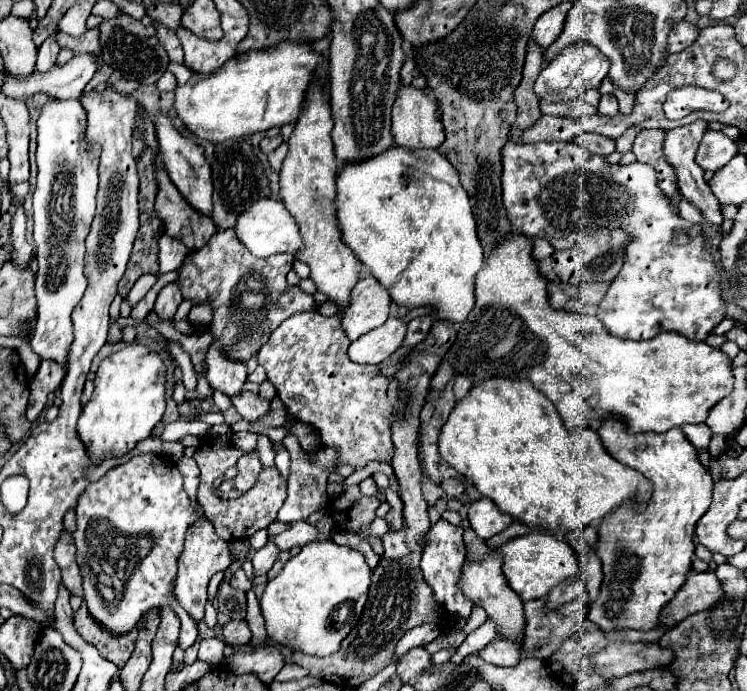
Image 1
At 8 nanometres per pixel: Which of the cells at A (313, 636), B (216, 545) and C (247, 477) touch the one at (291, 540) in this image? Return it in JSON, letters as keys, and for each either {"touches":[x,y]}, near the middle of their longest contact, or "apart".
{"A":{"touches":[309,543]},"B":"apart","C":"apart"}

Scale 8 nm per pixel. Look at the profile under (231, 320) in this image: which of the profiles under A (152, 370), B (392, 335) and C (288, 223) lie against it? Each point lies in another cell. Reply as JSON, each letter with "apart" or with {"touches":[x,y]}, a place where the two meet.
{"A":"apart","B":"apart","C":{"touches":[257,255]}}

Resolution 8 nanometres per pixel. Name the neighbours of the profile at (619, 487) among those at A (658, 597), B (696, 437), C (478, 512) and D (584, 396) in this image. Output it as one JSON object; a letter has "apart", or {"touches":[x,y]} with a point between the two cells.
{"A":{"touches":[630,467]},"B":"apart","C":{"touches":[498,507]},"D":{"touches":[544,395]}}

